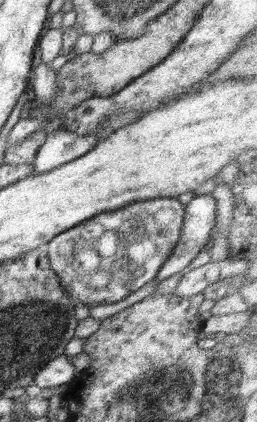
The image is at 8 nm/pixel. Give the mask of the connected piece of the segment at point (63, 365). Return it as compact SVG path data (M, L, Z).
M63 354L49 360L45 366L41 367L33 375L34 380L32 383L41 389L47 389L75 381L77 371L71 361L71 357Z

